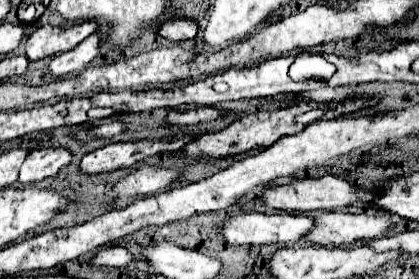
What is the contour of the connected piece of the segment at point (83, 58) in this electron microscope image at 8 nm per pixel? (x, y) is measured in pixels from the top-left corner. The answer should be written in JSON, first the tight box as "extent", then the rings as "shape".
{"extent":[48,34,100,76],"shape":[[[90,34],[86,40],[82,40],[76,48],[58,54],[50,60],[48,68],[54,76],[64,76],[64,74],[74,74],[80,72],[88,62],[94,60],[94,56],[98,54],[100,48],[100,36],[98,34]]]}

